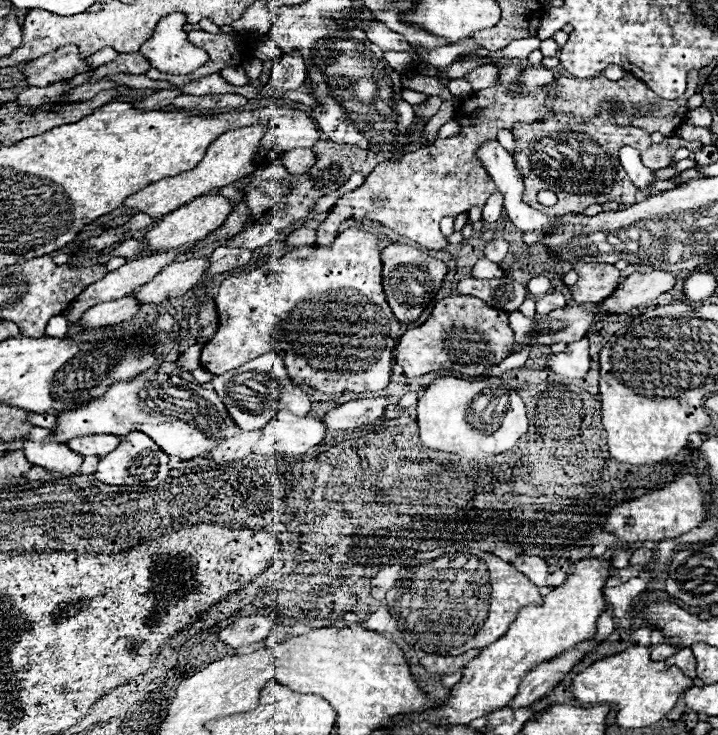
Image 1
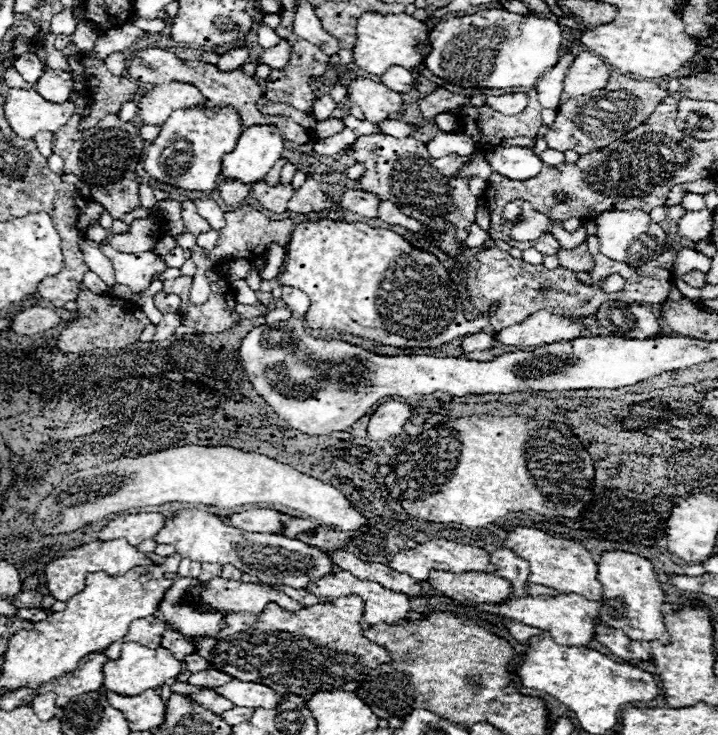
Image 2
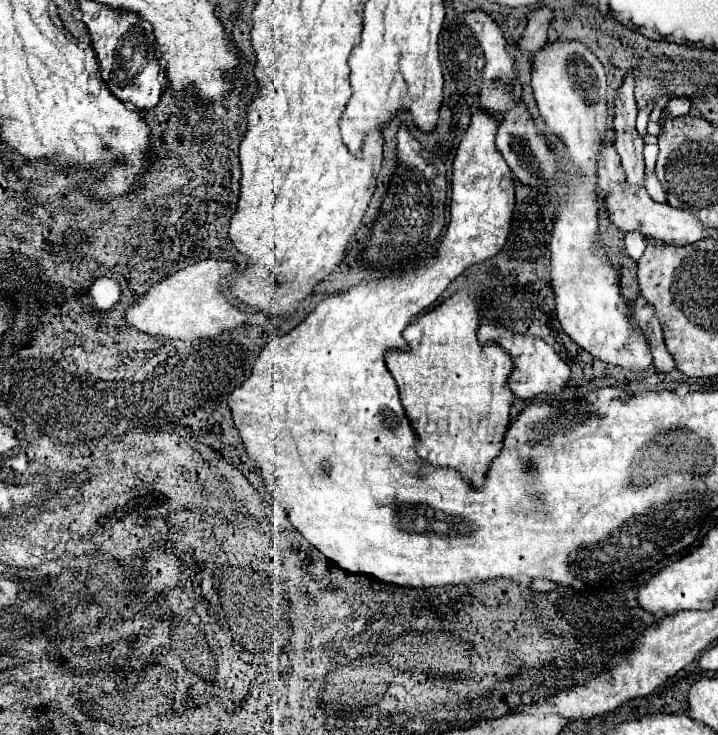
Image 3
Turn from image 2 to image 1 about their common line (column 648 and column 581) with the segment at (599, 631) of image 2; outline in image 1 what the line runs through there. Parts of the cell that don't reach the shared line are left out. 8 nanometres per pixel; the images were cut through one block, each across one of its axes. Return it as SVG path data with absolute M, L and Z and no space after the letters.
M570 650L570 652L562 654L562 656L558 656L558 660L546 662L546 664L540 664L538 668L534 668L524 678L524 682L520 682L518 696L510 702L510 708L526 708L532 702L536 702L552 686L556 686L572 670L572 666L578 664L582 658L584 658L584 652Z

